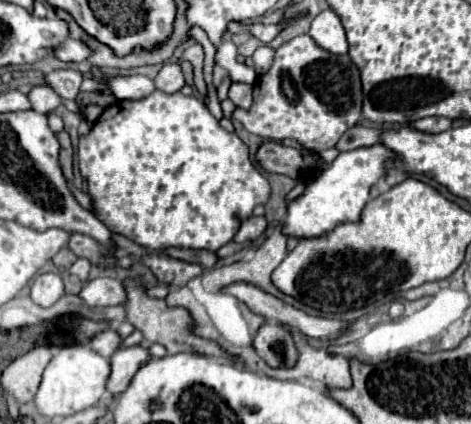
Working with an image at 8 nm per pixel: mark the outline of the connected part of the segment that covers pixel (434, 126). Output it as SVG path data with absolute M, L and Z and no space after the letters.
M424 117L424 119L414 121L414 127L420 131L426 131L426 133L442 133L442 131L452 127L452 119L448 119L448 117Z

